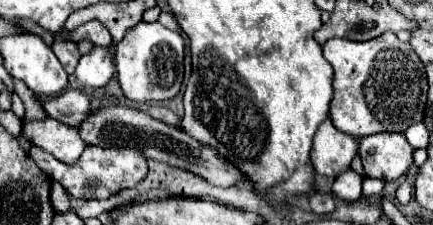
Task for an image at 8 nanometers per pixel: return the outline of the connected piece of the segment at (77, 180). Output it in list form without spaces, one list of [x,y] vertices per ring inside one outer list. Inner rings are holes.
[[[30,147],[30,157],[34,159],[34,163],[46,171],[54,181],[62,183],[62,187],[74,195],[74,197],[84,197],[84,199],[106,199],[112,193],[126,189],[126,187],[134,187],[136,183],[140,183],[146,173],[146,159],[142,157],[142,153],[138,153],[136,149],[102,149],[102,147],[86,147],[86,151],[82,153],[78,165],[66,165],[58,159],[54,159],[50,153],[46,153],[40,147]]]

